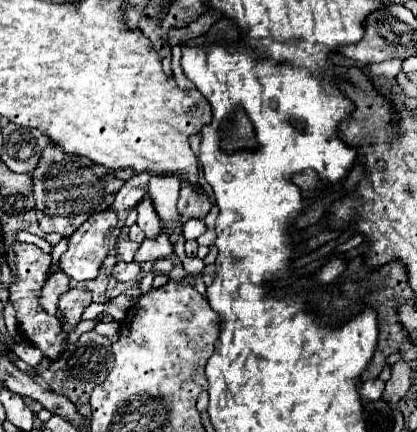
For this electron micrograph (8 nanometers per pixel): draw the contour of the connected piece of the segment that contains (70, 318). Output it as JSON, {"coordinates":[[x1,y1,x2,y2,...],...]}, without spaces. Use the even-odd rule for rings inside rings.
{"coordinates":[[68,289,58,299,58,313,56,317,62,323,62,331,70,333,78,321,82,319,84,309,92,303,92,293,88,289]]}

